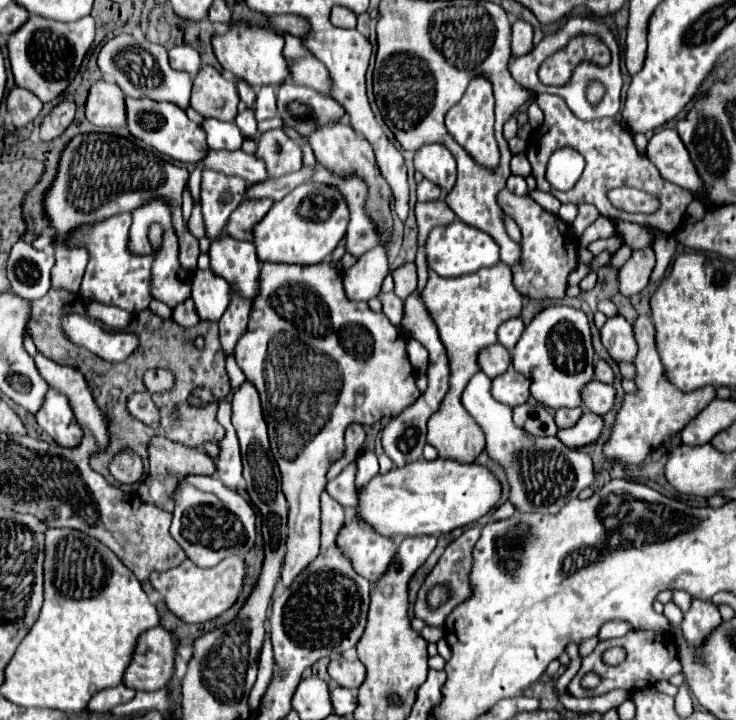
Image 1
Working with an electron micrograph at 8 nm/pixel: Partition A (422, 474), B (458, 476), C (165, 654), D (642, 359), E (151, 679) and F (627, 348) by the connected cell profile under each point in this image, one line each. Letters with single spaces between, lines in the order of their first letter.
A B
C E
D
F

